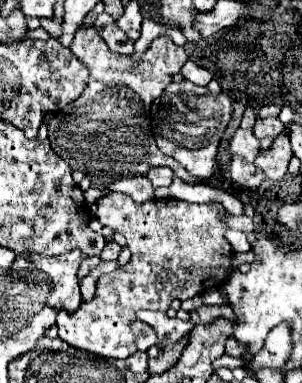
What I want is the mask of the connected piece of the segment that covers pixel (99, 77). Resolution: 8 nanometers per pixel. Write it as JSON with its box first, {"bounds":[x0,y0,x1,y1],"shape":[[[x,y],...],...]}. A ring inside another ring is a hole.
{"bounds":[48,29,206,183],"shape":[[[80,29],[70,45],[72,53],[90,71],[84,93],[64,109],[56,111],[48,123],[52,149],[68,161],[74,171],[82,171],[90,177],[132,177],[136,173],[146,175],[152,165],[172,167],[174,175],[186,183],[206,183],[192,177],[178,161],[158,151],[152,137],[150,105],[172,81],[172,73],[188,61],[182,47],[176,47],[170,39],[154,39],[144,53],[118,55],[98,37],[94,29]]]}

